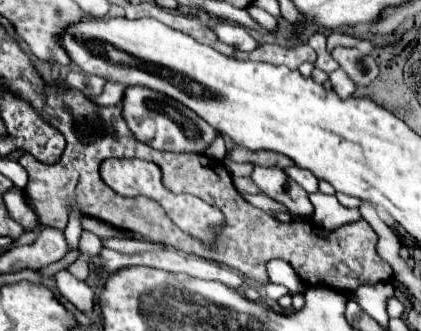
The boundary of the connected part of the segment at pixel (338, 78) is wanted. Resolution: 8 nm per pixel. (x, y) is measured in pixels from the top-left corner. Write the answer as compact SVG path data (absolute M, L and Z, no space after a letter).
M337 68L335 72L329 74L329 82L331 82L333 90L339 94L339 98L349 98L355 92L355 84L349 80L349 76L341 68Z

